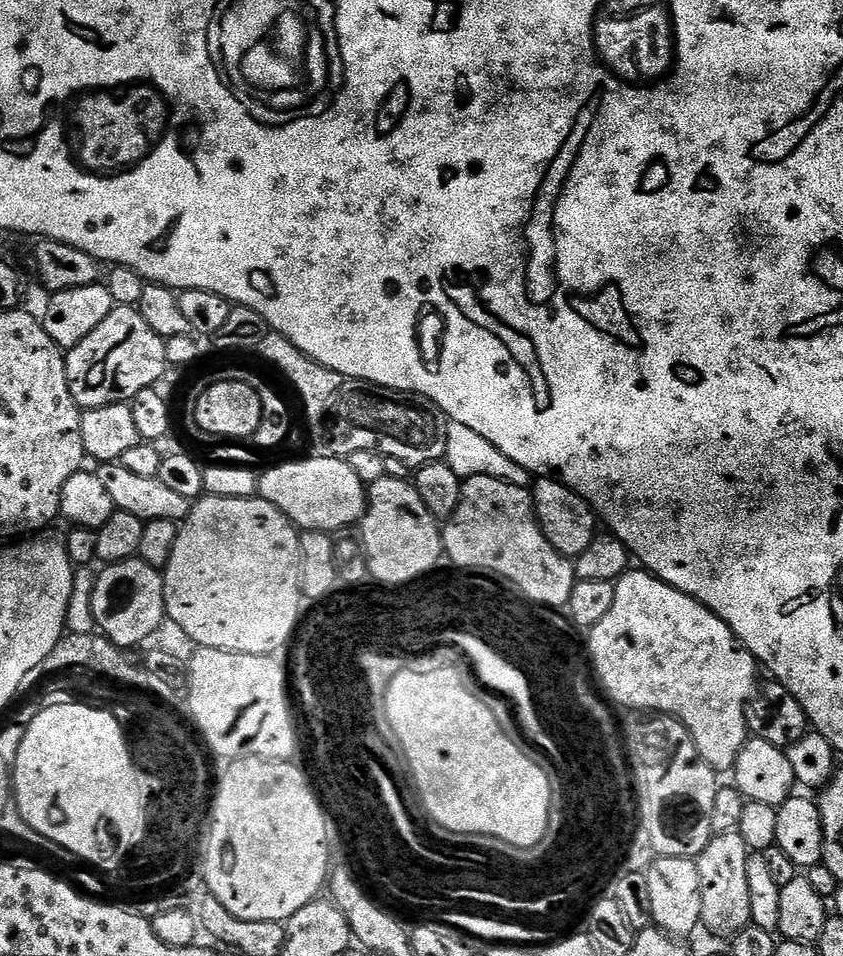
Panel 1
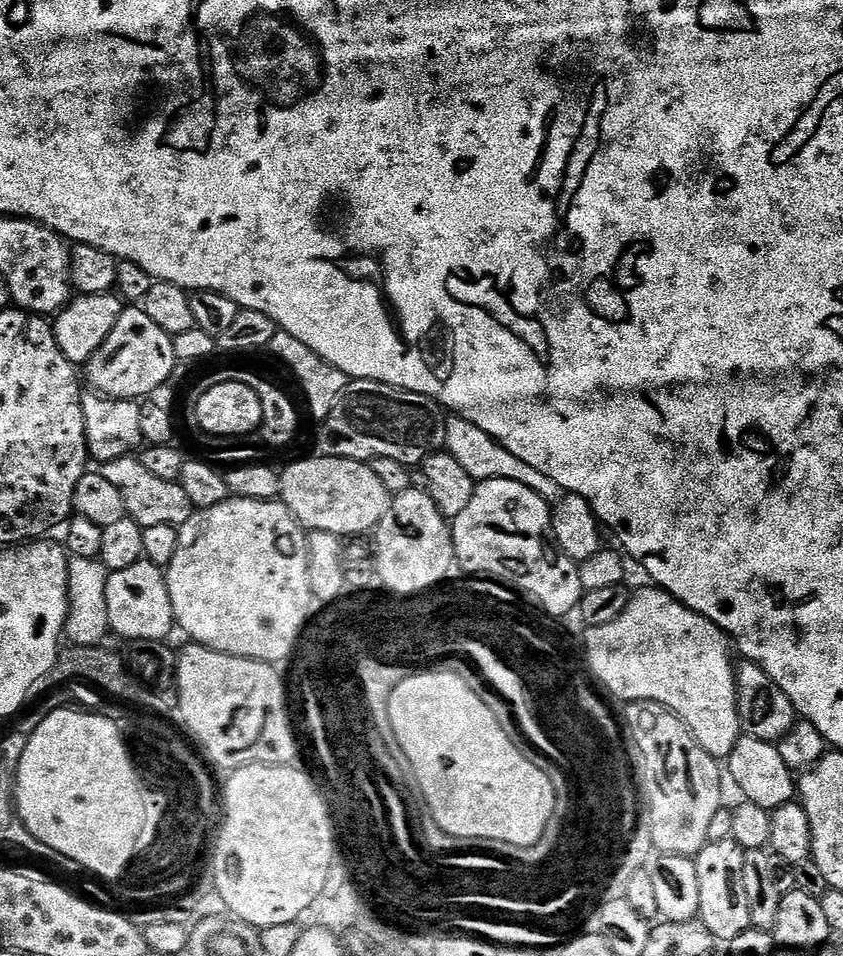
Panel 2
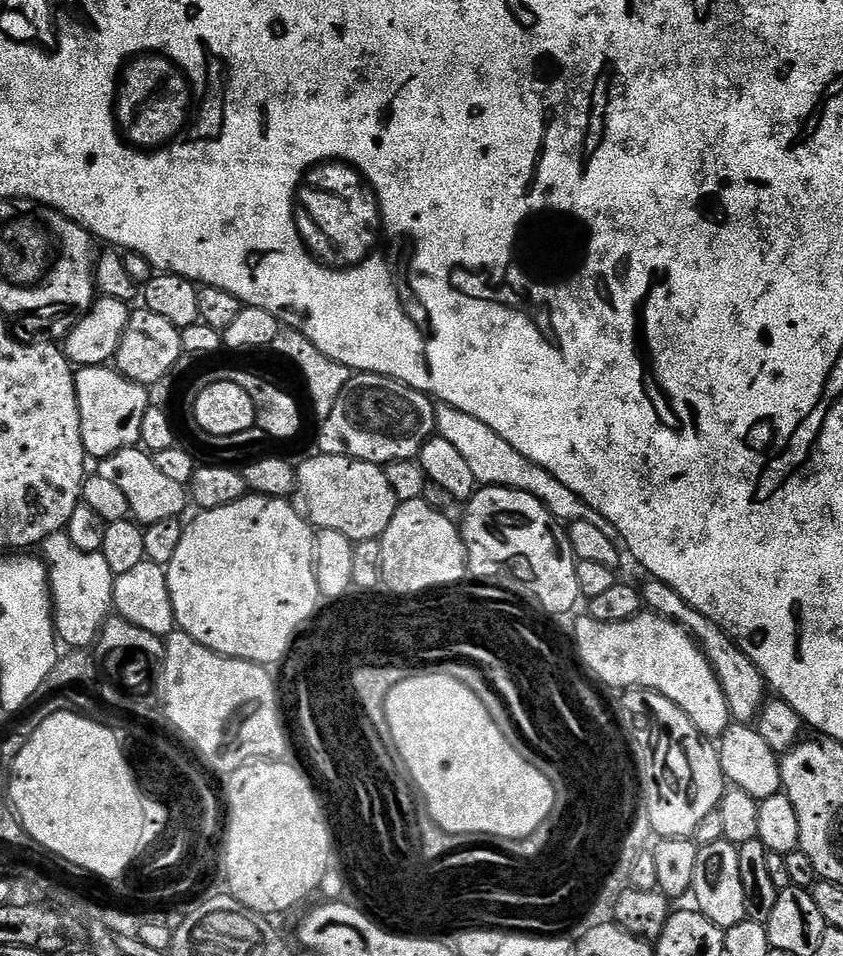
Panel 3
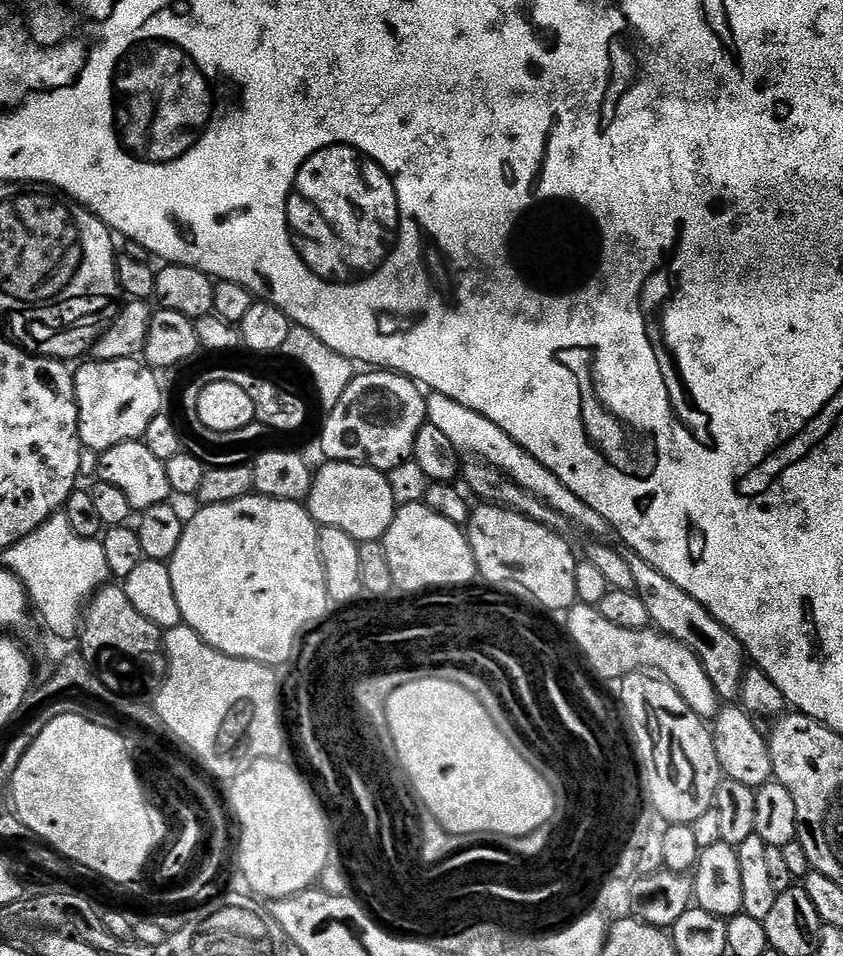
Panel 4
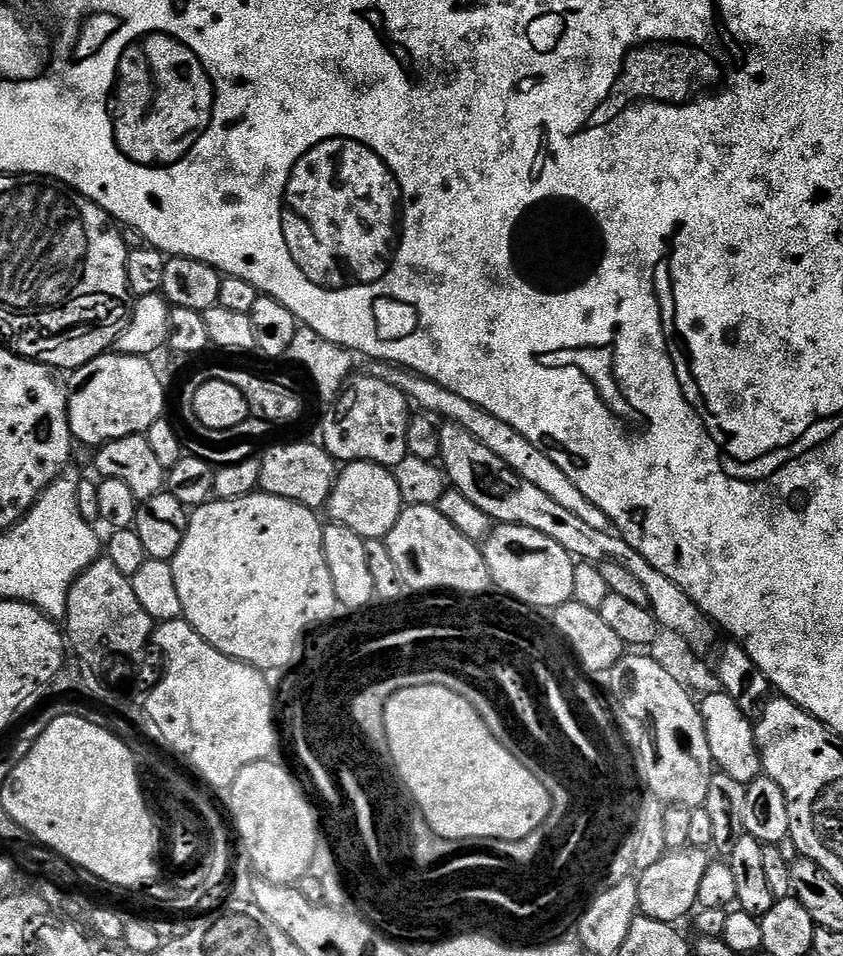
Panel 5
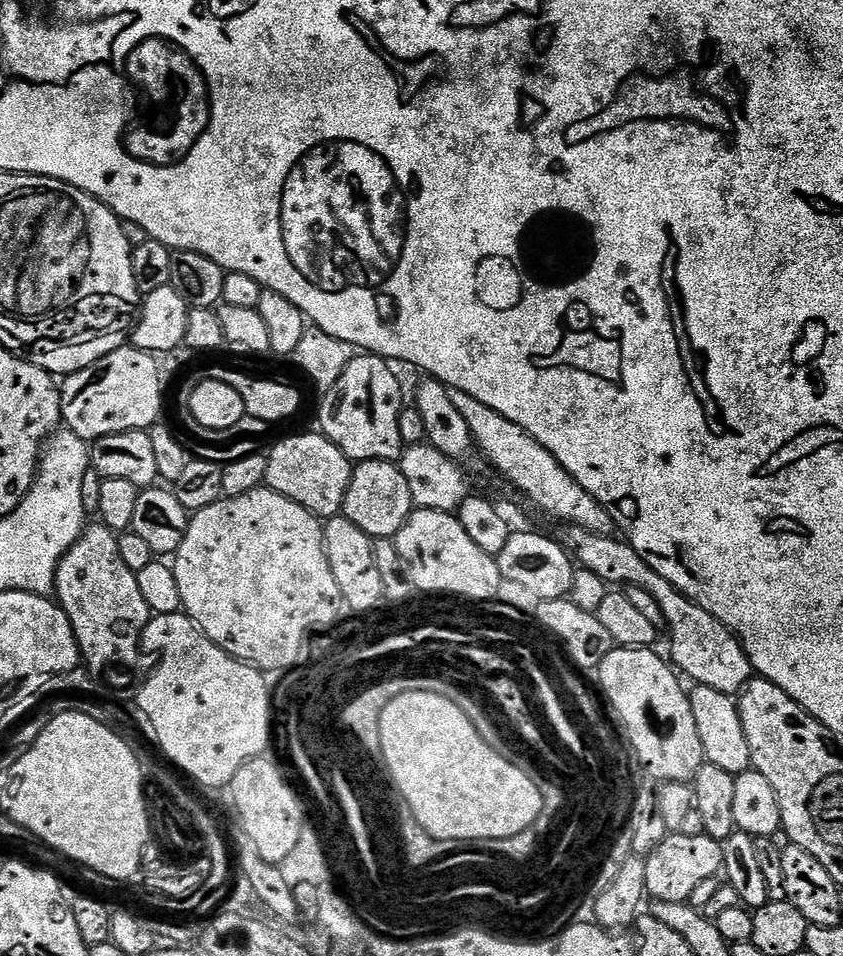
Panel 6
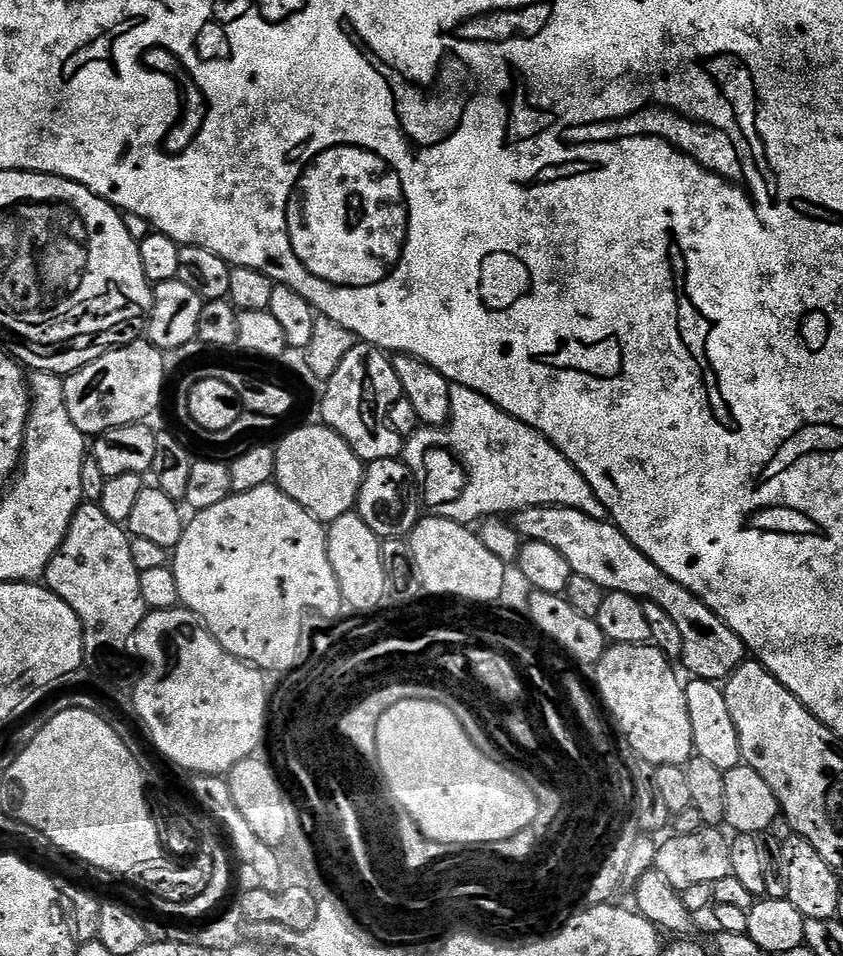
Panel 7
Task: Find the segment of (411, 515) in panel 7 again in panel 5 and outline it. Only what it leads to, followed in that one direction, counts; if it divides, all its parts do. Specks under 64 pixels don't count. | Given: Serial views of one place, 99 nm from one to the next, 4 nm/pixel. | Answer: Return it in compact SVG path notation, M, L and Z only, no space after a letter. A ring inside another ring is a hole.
M354 460L339 469L332 493L326 505L327 519L333 524L341 524L363 540L384 540L390 534L394 522L398 522L400 509L405 507L393 469L383 464L371 464Z

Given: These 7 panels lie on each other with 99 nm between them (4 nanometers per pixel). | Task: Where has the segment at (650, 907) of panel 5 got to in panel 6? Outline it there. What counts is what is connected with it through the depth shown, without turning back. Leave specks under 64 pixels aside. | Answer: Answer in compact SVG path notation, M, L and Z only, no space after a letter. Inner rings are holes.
M668 834L646 859L646 893L653 901L682 904L691 901L694 889L723 869L724 846L704 834Z

